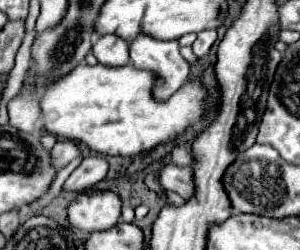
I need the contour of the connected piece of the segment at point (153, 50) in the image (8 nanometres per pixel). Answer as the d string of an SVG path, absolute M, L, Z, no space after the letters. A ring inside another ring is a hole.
M138 36L130 44L132 66L150 70L160 80L158 86L154 86L152 90L158 102L168 100L188 80L190 64L180 56L178 48L178 40L162 42L150 36Z

